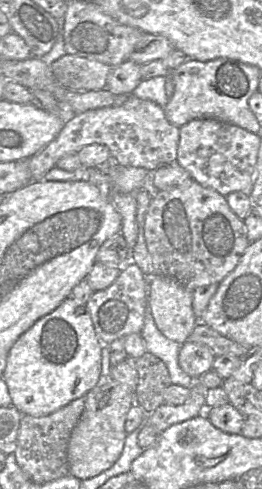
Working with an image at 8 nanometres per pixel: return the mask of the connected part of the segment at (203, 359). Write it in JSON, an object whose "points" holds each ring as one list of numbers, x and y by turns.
{"points":[[189,341,181,345,178,355,179,366,193,379,211,370,214,359,215,356,207,346]]}

